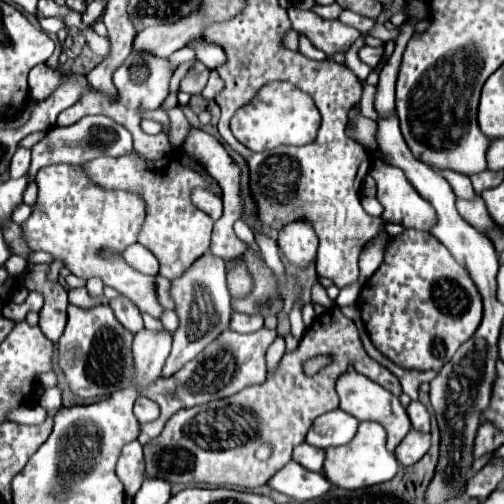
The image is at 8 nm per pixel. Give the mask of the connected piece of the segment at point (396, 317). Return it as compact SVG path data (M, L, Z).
M403 230L389 246L379 270L367 280L357 308L365 322L375 348L391 358L395 364L417 370L439 370L445 366L457 348L469 340L481 324L483 318L483 298L471 280L465 266L457 264L451 252L431 234L421 230Z

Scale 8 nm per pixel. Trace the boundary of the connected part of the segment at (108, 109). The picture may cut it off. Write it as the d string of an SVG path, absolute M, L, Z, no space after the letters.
M131 52L127 56L127 60L113 72L113 84L117 86L117 92L119 92L119 98L115 102L109 100L109 96L99 94L97 90L91 90L75 106L71 106L69 110L59 114L57 124L59 126L61 124L75 124L77 120L81 120L87 114L105 114L105 116L113 118L115 122L123 124L127 130L131 130L131 134L133 134L133 148L139 154L143 154L147 158L167 156L169 154L167 152L169 150L169 142L163 142L163 133L156 135L156 137L146 135L140 127L141 118L139 118L137 110L159 108L165 102L165 98L169 96L171 78L173 78L173 64L167 58L159 58L159 56L153 56L149 52Z

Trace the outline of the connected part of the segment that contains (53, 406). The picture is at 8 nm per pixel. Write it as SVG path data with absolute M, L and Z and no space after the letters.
M59 388L45 390L45 394L39 400L39 406L43 406L45 410L57 410L57 408L61 408L61 390Z

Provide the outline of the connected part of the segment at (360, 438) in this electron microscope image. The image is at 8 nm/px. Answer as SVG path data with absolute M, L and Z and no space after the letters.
M361 422L355 438L349 444L325 450L327 452L327 458L325 458L325 464L323 464L325 476L335 486L347 488L347 490L357 490L357 488L367 488L367 486L373 486L373 484L389 482L397 474L399 462L397 462L395 454L389 452L385 446L387 446L385 428L377 422Z

